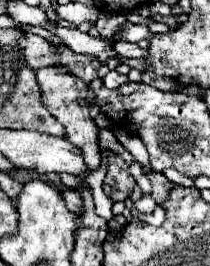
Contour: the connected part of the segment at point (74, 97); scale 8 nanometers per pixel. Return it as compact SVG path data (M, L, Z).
M47 66L47 68L41 68L41 70L37 70L37 80L39 80L41 92L43 92L43 104L65 126L67 138L83 152L85 164L91 170L99 168L99 162L101 162L99 144L97 144L97 132L99 132L99 128L95 126L95 122L89 116L87 84L81 82L81 78L77 78L75 74L69 74L69 70L65 70L65 66Z

